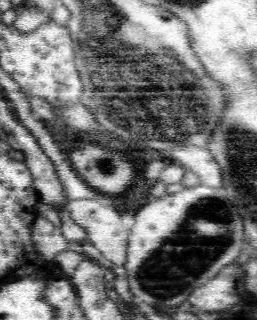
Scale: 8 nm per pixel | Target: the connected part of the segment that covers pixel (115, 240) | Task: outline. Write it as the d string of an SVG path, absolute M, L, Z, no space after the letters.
M103 198L73 200L67 206L70 217L89 236L97 250L115 265L127 262L129 229L121 224L121 214Z

